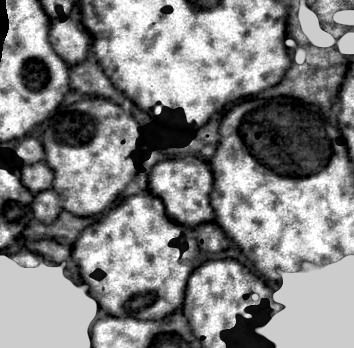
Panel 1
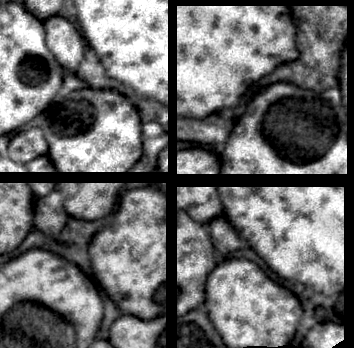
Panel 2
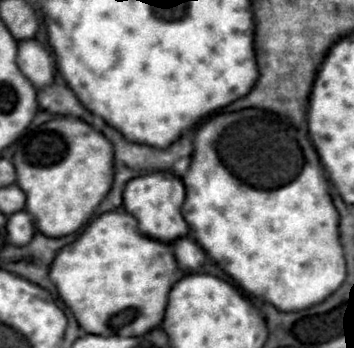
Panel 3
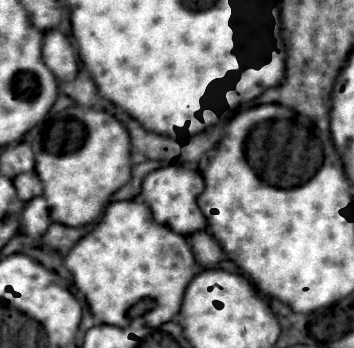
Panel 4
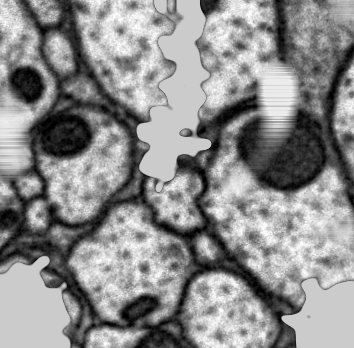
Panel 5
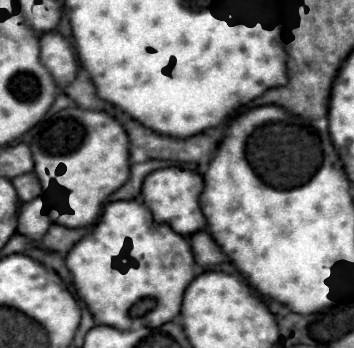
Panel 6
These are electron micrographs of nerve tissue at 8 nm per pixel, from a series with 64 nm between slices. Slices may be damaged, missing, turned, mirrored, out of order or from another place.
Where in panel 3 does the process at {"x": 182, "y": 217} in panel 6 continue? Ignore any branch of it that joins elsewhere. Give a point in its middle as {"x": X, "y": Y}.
{"x": 155, "y": 201}

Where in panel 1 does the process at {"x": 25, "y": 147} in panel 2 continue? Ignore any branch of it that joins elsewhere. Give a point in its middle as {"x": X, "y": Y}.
{"x": 30, "y": 150}

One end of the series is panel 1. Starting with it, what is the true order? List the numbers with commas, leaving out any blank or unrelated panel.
1, 3, 5, 4, 6, 2

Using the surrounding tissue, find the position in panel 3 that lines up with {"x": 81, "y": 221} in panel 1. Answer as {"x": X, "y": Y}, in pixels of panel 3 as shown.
{"x": 57, "y": 241}

